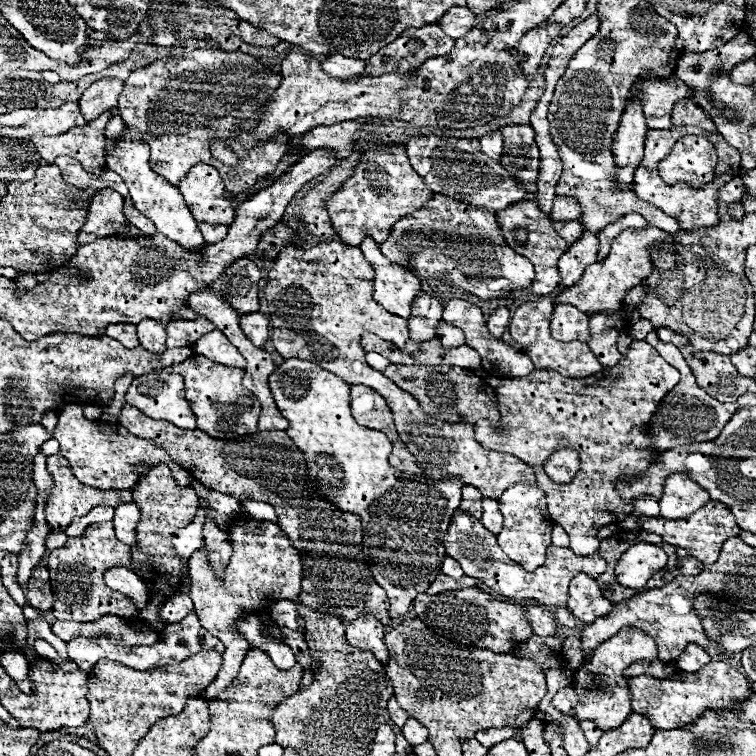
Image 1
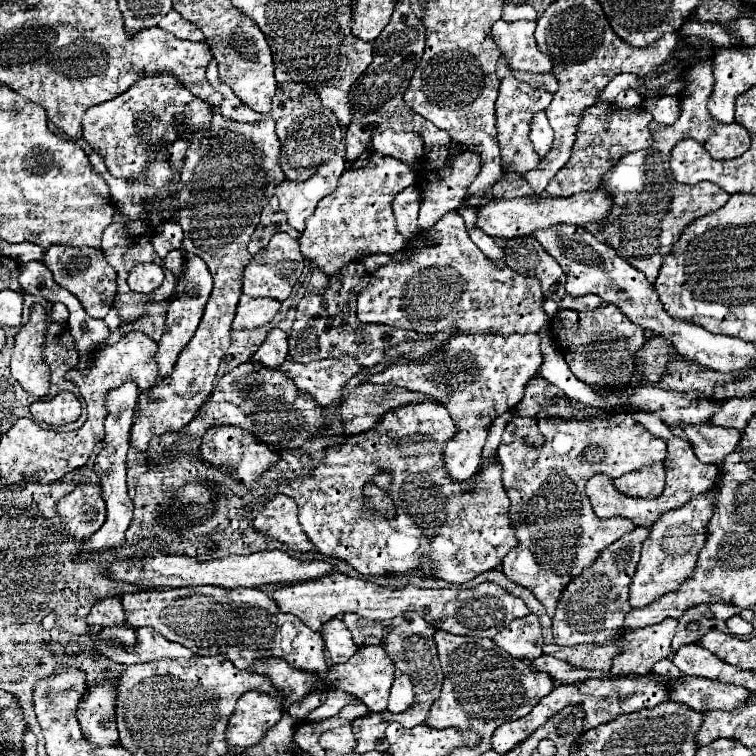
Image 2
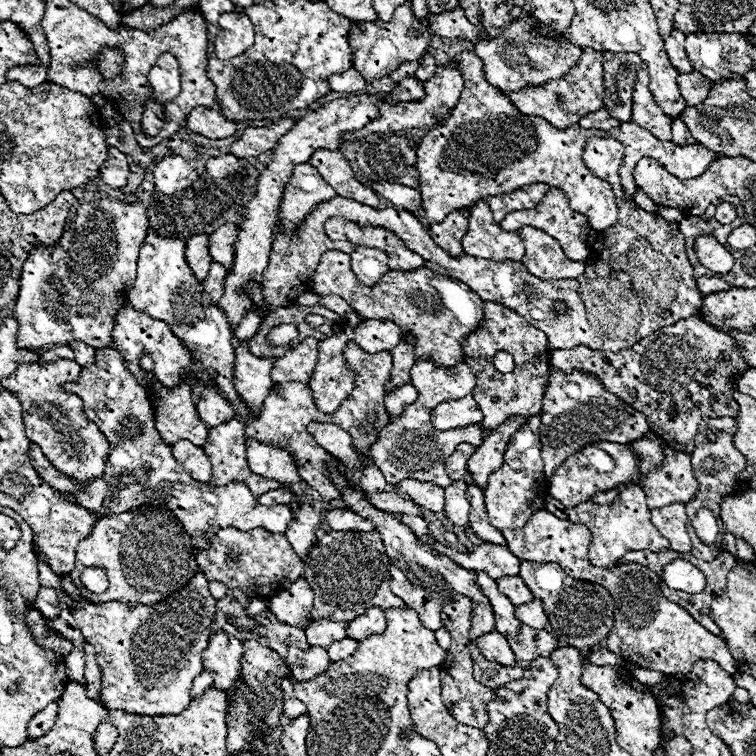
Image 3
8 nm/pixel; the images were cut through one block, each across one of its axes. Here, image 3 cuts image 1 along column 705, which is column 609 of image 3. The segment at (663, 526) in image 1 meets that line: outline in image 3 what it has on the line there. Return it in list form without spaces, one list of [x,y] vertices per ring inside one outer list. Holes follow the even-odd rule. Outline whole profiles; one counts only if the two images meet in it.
[[[628,486],[620,492],[618,500],[612,506],[598,506],[590,500],[586,504],[578,504],[568,510],[568,520],[574,524],[584,524],[592,532],[592,542],[588,548],[588,558],[594,566],[610,566],[620,556],[624,556],[630,550],[670,550],[670,542],[658,534],[658,530],[650,522],[650,510],[646,504],[646,494],[642,494],[642,488]]]

